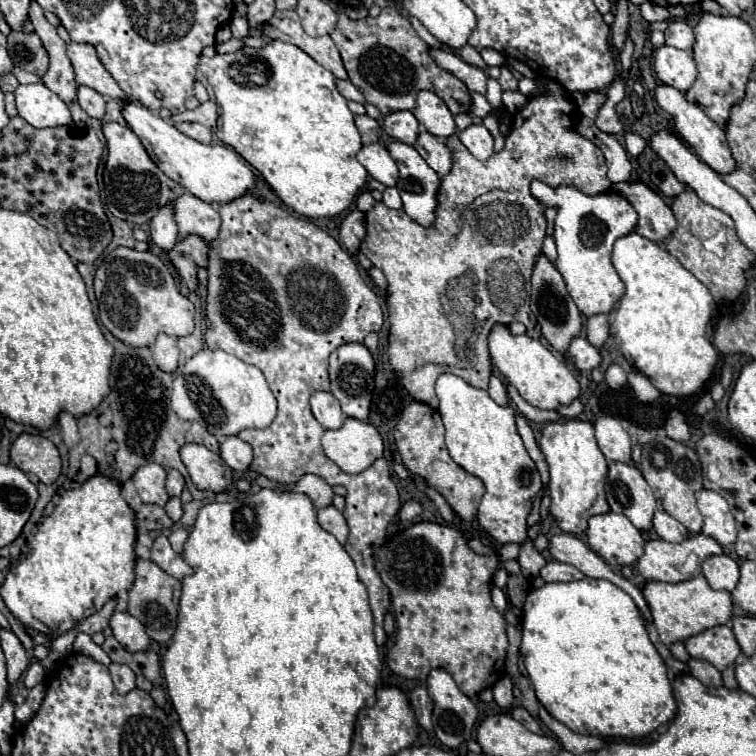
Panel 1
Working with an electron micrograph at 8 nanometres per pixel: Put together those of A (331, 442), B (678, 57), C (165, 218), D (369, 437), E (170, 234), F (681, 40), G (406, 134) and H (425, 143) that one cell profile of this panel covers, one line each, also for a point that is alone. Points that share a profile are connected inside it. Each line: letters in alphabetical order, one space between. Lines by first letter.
A D
B
C E
F
G
H

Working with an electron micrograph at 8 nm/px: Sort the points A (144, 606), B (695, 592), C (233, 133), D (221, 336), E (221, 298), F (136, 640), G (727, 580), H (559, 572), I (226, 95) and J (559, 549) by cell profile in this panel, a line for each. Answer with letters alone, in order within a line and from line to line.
A
B
C I
D E
F
G
H
J

